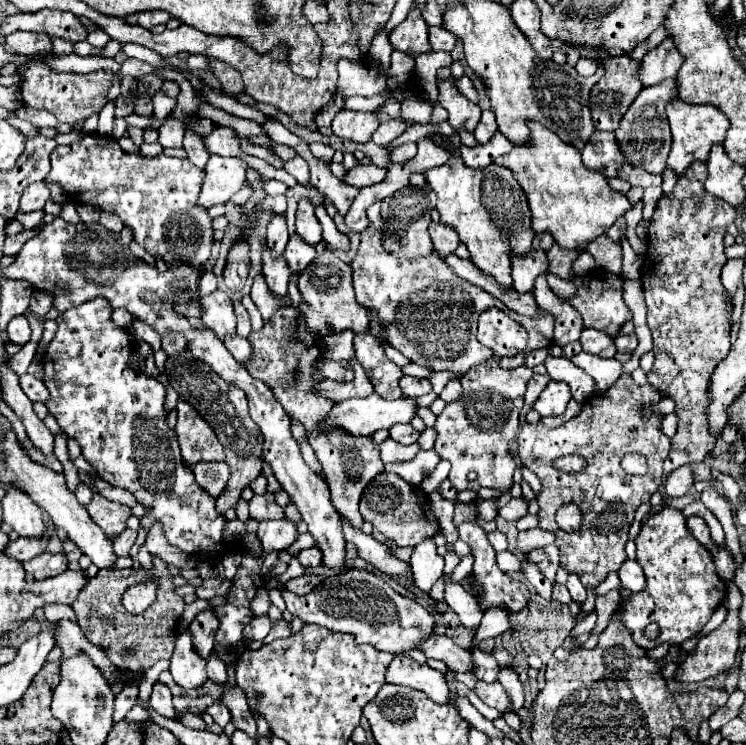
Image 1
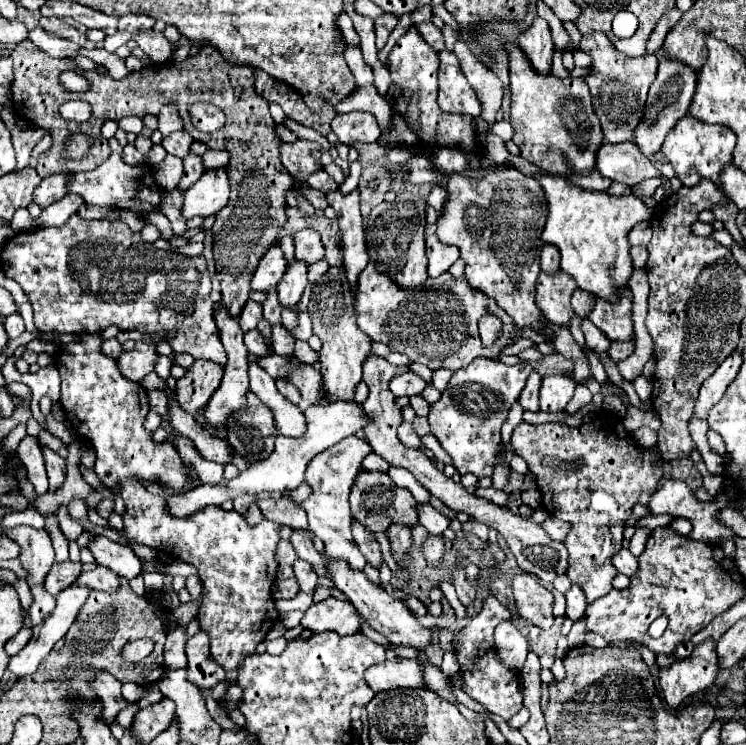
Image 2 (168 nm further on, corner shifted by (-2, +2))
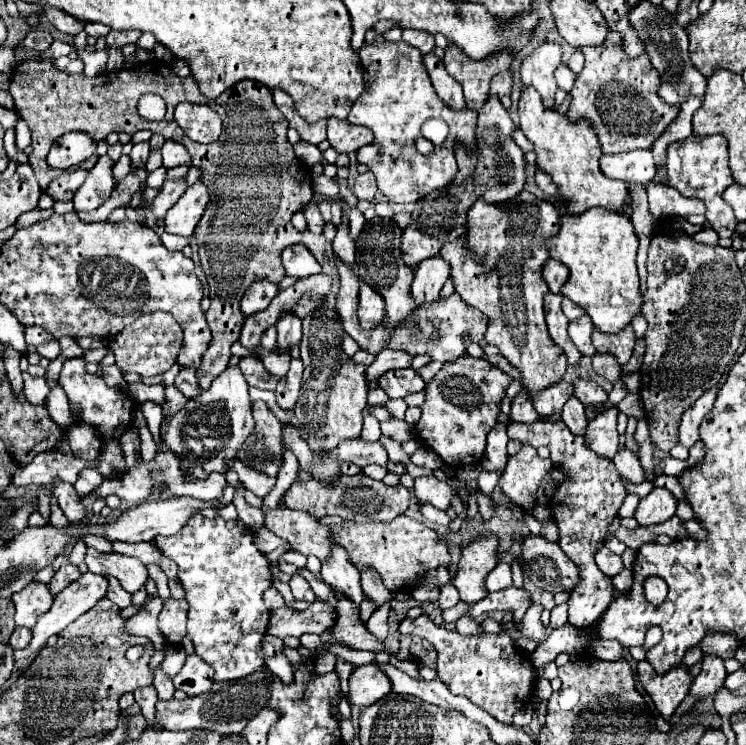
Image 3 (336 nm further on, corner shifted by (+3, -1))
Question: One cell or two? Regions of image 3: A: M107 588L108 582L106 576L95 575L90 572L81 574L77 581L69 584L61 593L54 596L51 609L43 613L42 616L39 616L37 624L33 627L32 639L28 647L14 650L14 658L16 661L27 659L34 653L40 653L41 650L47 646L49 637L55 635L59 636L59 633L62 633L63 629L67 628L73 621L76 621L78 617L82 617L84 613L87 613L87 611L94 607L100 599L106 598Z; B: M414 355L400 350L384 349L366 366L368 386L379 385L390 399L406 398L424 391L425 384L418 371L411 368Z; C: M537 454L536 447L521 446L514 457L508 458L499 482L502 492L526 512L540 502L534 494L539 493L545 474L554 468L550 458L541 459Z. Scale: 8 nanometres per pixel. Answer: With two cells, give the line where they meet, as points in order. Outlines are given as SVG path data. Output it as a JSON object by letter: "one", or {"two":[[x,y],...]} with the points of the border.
{"A":"one","B":{"two":[[410,368],[404,367],[388,370],[377,381],[378,384]]},"C":"one"}

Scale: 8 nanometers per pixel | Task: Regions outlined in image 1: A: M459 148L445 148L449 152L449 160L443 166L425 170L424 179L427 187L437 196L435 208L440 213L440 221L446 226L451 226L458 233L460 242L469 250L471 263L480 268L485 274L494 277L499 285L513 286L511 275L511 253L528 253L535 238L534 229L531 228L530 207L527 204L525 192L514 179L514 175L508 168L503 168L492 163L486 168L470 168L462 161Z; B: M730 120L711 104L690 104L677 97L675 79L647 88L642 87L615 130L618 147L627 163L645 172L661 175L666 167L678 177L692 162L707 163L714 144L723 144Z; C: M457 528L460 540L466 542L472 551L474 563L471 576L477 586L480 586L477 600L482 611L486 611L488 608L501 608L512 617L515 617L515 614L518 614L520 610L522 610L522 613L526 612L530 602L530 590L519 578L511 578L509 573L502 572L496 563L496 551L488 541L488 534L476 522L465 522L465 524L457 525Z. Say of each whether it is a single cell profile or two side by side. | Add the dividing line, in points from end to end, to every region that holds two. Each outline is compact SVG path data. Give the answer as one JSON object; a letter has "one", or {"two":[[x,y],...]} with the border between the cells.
{"A":"one","B":{"two":[[676,97],[664,109],[671,134],[671,143],[666,159],[667,166]]},"C":"one"}

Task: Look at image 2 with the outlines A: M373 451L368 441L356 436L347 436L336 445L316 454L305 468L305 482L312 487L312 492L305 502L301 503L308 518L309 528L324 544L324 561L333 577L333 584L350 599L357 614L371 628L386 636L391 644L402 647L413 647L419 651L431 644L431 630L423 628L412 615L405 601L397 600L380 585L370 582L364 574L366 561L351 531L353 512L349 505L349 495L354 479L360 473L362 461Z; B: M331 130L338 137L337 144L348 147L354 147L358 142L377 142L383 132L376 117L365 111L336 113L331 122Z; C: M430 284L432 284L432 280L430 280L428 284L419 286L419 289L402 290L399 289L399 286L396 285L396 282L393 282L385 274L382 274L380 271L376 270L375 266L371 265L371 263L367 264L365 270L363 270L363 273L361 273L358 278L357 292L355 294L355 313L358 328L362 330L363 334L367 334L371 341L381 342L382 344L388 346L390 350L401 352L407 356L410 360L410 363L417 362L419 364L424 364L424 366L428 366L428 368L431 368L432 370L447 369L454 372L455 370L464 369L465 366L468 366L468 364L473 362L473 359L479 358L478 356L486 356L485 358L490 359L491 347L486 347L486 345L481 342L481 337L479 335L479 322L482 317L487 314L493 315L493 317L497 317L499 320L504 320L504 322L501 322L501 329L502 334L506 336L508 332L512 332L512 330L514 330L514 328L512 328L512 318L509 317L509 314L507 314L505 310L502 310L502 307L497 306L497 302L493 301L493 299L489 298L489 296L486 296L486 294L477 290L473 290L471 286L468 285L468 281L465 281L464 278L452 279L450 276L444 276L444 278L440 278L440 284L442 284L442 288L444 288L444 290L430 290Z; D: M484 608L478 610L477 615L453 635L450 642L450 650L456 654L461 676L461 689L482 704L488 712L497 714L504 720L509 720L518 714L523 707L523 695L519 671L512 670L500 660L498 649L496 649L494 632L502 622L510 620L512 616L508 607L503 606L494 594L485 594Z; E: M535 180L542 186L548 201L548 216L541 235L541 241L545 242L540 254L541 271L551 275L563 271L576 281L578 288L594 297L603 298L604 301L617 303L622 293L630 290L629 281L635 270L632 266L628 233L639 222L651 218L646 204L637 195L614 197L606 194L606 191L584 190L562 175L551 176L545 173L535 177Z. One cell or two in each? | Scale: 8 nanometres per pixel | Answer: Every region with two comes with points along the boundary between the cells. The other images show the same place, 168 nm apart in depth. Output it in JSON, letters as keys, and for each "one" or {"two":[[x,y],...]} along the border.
{"A":{"two":[[324,556],[333,563],[341,562],[350,569],[362,571]]},"B":"one","C":"one","D":"one","E":{"two":[[545,244],[552,244],[559,252],[561,270]]}}

